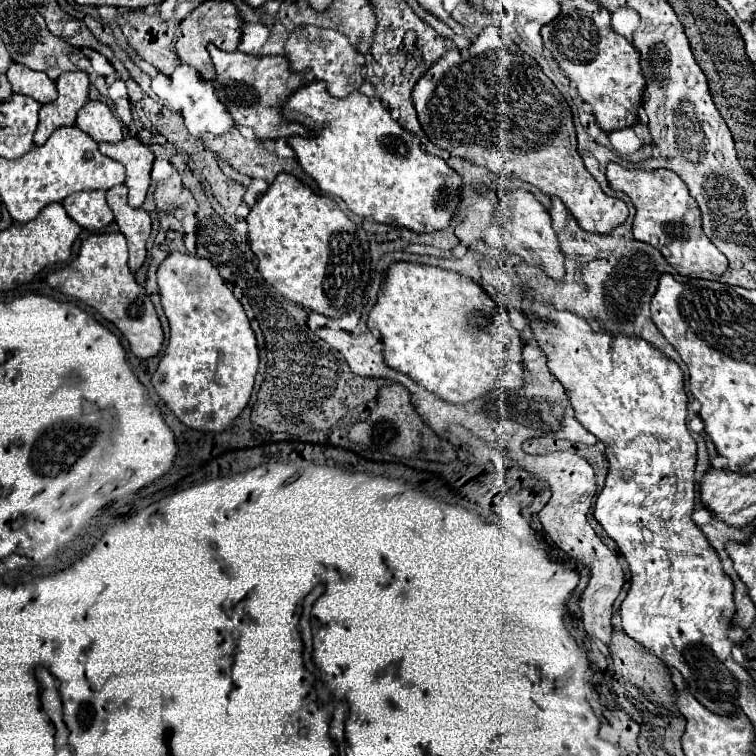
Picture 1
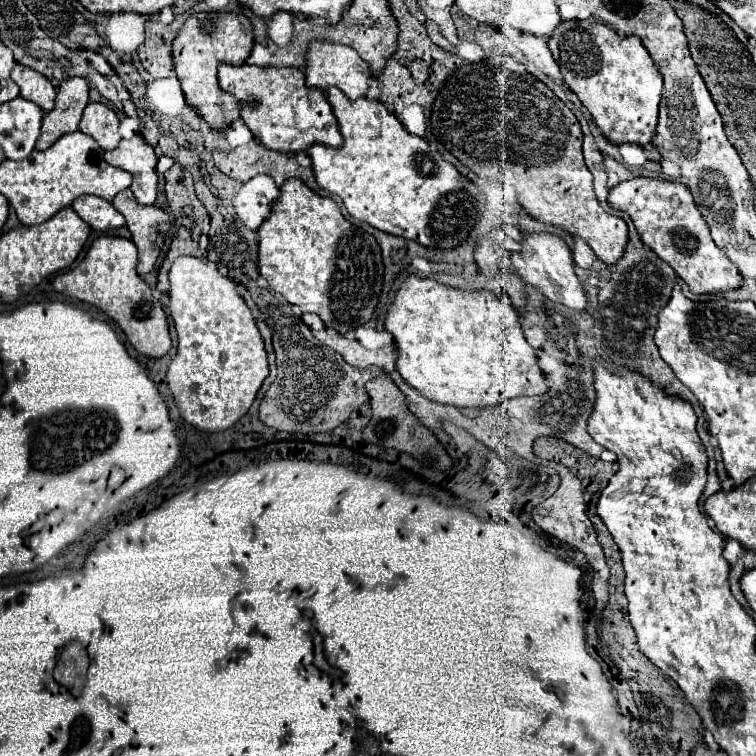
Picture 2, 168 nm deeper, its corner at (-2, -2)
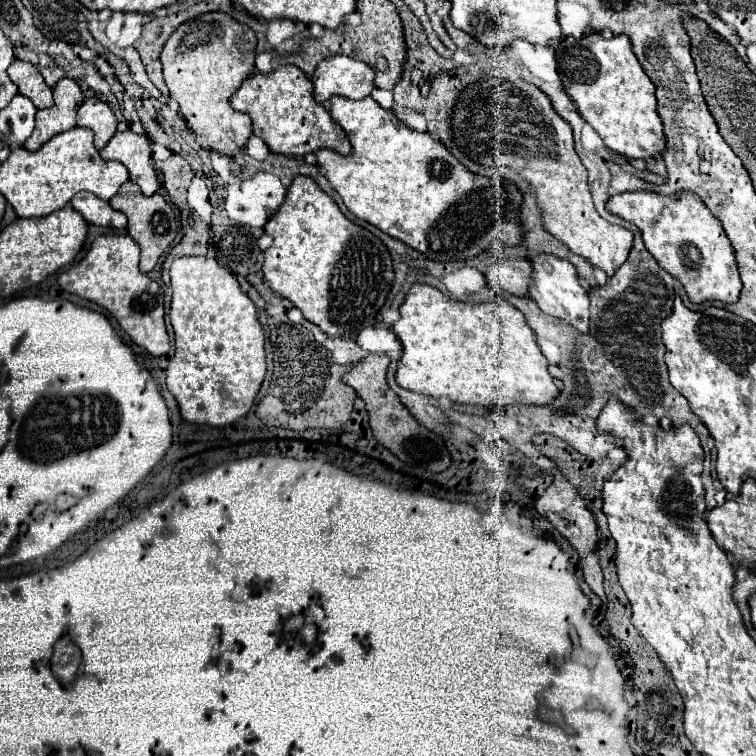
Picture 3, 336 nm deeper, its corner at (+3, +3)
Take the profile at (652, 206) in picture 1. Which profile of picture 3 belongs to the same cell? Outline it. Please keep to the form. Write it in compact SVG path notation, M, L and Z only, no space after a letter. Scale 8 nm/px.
M680 190L674 196L662 196L656 192L620 192L608 198L606 210L638 226L648 252L666 272L682 282L694 304L704 300L738 300L742 282L736 270L734 250L720 222L710 214L700 198L688 194L688 190Z

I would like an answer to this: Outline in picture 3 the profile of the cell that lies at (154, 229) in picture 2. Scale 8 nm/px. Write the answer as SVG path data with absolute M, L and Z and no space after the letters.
M124 182L118 190L118 194L110 200L110 206L118 212L124 212L128 216L128 234L136 240L136 244L142 250L140 256L140 270L142 272L150 272L156 262L160 260L160 256L164 254L164 250L174 242L174 238L178 236L180 230L180 218L178 218L178 210L168 204L160 194L154 196L144 196L140 192L140 188L134 182Z

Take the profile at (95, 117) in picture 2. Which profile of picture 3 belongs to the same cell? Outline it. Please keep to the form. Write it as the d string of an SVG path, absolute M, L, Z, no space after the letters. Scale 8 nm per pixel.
M88 98L78 108L76 124L90 128L94 132L94 146L102 150L116 134L118 120L106 102L102 102L100 98Z

